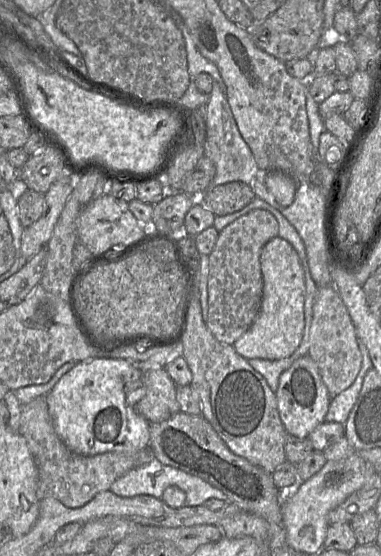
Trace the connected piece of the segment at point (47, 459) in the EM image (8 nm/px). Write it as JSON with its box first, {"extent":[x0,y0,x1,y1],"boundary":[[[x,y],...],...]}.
{"extent":[19,396,154,508],"boundary":[[[39,396],[23,406],[19,433],[26,439],[38,468],[38,500],[52,497],[68,508],[84,506],[99,492],[109,491],[116,479],[154,459],[149,446],[135,452],[106,452],[94,456],[84,456],[71,451],[54,430],[45,396]]]}

